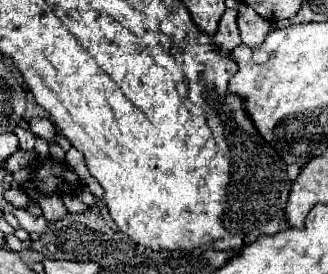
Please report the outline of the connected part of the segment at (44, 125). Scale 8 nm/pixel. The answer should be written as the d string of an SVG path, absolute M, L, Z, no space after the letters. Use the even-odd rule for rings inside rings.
M30 119L30 125L34 125L34 133L38 135L38 137L44 137L46 141L54 141L54 137L56 137L56 127L48 121L48 119Z

